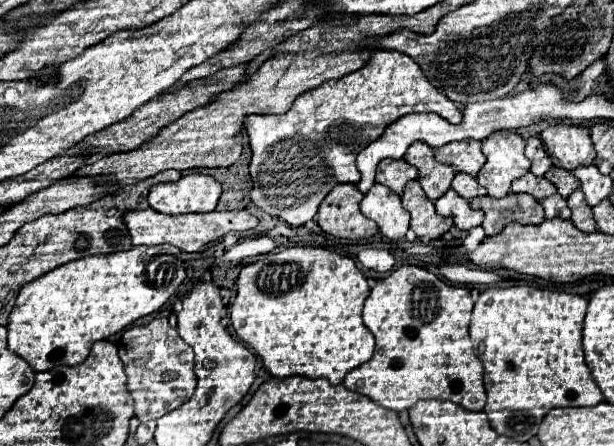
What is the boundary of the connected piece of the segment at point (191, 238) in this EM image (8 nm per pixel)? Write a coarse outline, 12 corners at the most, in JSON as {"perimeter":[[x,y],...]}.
{"perimeter":[[125,212],[133,246],[173,244],[199,252],[227,232],[251,230],[241,212],[167,216]]}

